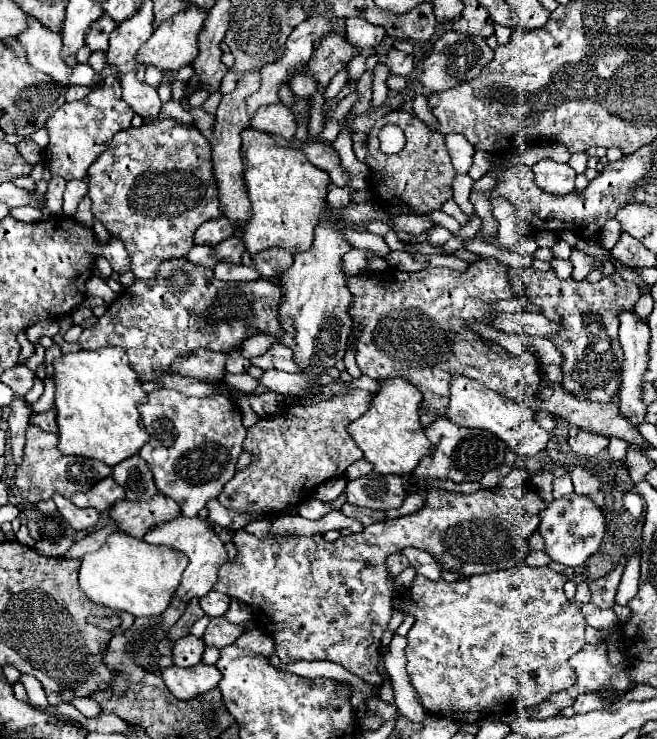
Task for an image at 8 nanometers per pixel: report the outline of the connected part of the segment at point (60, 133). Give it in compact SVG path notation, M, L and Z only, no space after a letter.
M106 76L102 88L92 90L82 100L66 102L48 118L46 128L50 134L50 144L45 148L44 158L48 160L52 176L62 176L64 180L74 180L74 178L82 180L90 164L108 148L108 142L112 140L114 132L130 128L134 110L120 98L122 92L118 78Z

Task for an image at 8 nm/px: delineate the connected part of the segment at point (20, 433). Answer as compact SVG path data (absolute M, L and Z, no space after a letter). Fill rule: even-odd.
M14 396L12 404L12 414L8 418L10 424L10 444L12 444L12 454L14 454L14 462L20 464L22 460L22 450L24 450L24 432L30 424L30 416L32 416L32 404L28 404L24 398Z

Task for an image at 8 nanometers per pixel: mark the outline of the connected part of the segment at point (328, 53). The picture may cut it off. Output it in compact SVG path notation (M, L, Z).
M328 34L324 36L324 40L320 40L314 48L314 56L312 60L308 62L308 68L306 68L306 74L314 76L316 82L320 84L320 88L326 88L328 82L336 76L336 72L348 64L356 54L364 54L364 56L370 56L374 54L376 50L358 50L358 48L352 48L346 38L342 34Z

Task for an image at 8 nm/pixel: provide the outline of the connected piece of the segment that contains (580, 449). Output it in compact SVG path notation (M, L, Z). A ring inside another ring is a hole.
M578 432L574 438L570 438L570 448L580 456L596 456L608 446L608 438L592 432Z

